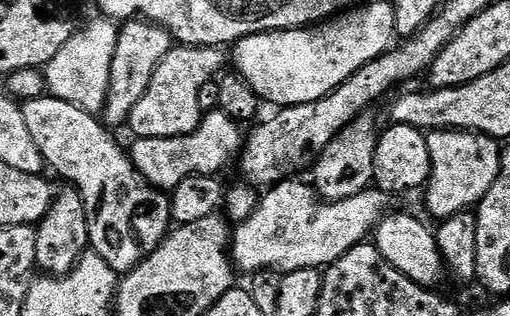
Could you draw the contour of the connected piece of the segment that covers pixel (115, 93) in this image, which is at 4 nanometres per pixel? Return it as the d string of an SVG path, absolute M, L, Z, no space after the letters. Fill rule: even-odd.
M142 19L124 21L118 28L117 49L113 54L112 70L109 71L111 82L108 85L107 101L104 103L101 112L102 120L111 127L114 127L114 125L126 126L130 122L133 107L137 107L137 102L141 100L141 95L145 95L145 91L149 87L149 79L153 79L153 71L157 71L161 59L165 59L165 55L173 47L171 34L153 21L144 21Z

